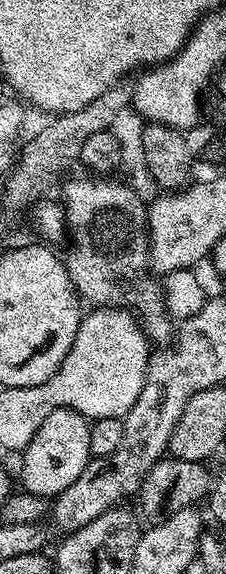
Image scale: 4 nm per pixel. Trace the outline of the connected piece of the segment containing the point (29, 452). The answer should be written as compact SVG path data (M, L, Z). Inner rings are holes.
M76 407L51 410L43 426L35 430L35 438L31 438L25 451L20 453L20 487L31 494L46 498L55 498L63 490L67 490L67 486L71 486L71 482L75 482L79 474L83 474L90 462L89 425L90 421Z

